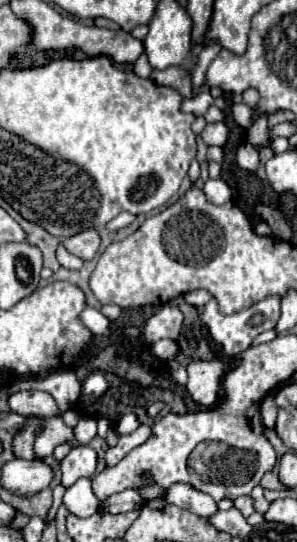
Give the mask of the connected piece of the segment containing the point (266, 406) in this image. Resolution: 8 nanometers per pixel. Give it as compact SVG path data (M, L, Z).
M269 393L261 403L261 417L263 417L263 423L267 429L275 429L275 421L277 421L277 405L275 405L273 397L275 397L275 393Z

